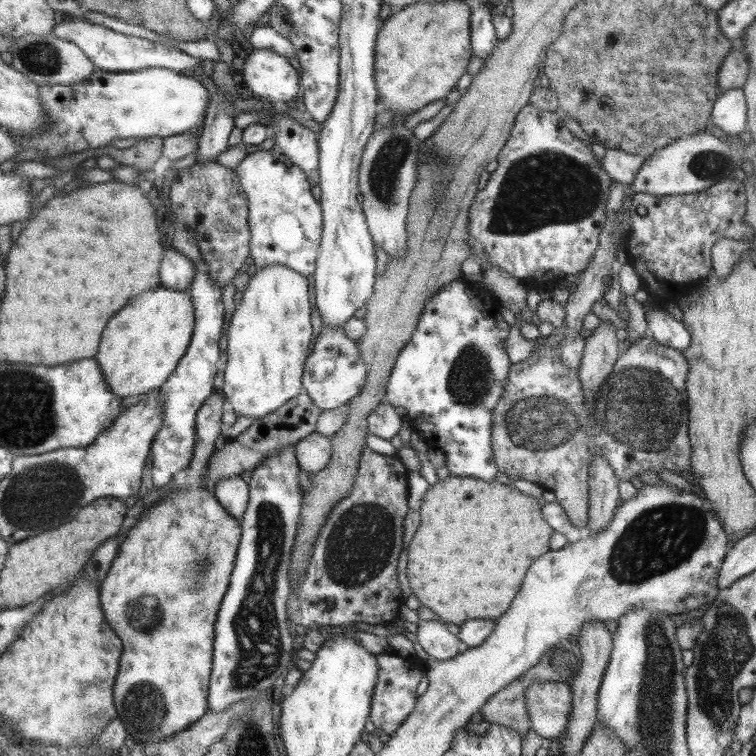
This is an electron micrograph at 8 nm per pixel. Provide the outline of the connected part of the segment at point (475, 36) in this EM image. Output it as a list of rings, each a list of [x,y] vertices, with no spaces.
[[[469,1],[467,5],[471,11],[469,26],[471,27],[472,56],[481,58],[484,61],[492,54],[492,50],[499,42],[496,39],[496,29],[492,25],[490,8],[475,1]]]

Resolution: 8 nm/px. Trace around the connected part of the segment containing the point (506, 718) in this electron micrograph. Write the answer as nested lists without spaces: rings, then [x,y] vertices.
[[[545,651],[531,669],[525,670],[515,681],[499,689],[481,705],[479,711],[485,722],[508,727],[520,737],[527,735],[530,722],[524,692],[535,681],[545,682],[547,680],[547,656],[549,653]]]

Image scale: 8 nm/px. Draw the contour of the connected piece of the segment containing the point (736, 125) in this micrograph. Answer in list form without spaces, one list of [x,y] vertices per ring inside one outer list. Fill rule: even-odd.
[[[742,89],[720,91],[712,106],[712,114],[706,132],[711,125],[720,128],[726,135],[736,136],[746,124],[747,103]]]

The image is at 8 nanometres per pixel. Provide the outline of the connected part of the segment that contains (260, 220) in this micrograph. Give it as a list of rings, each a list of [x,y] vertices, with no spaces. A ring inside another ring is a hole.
[[[277,146],[269,151],[247,153],[232,169],[246,200],[249,257],[257,270],[283,265],[305,277],[313,277],[313,262],[319,253],[323,215],[309,190],[309,181],[299,166],[293,166]]]

